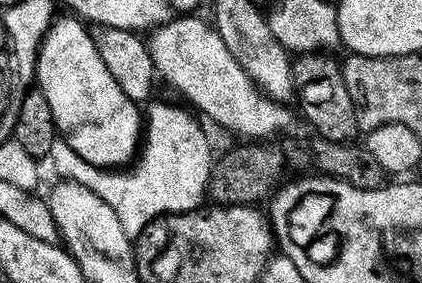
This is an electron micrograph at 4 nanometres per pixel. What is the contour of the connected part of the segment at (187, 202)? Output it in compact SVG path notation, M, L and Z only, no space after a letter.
M151 102L144 108L139 156L129 168L111 170L90 165L59 136L50 144L48 153L48 162L58 174L56 176L78 182L106 201L113 208L123 231L131 238L135 238L146 224L163 214L197 209L205 201L203 198L206 198L209 176L214 165L210 142L195 118L166 102Z

